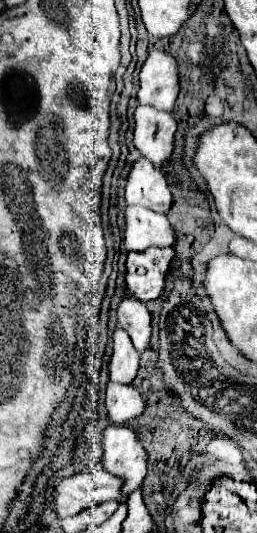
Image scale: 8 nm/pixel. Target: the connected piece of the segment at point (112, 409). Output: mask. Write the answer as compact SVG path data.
M108 382L106 388L106 414L110 424L122 424L142 414L146 402L138 390L124 384Z

